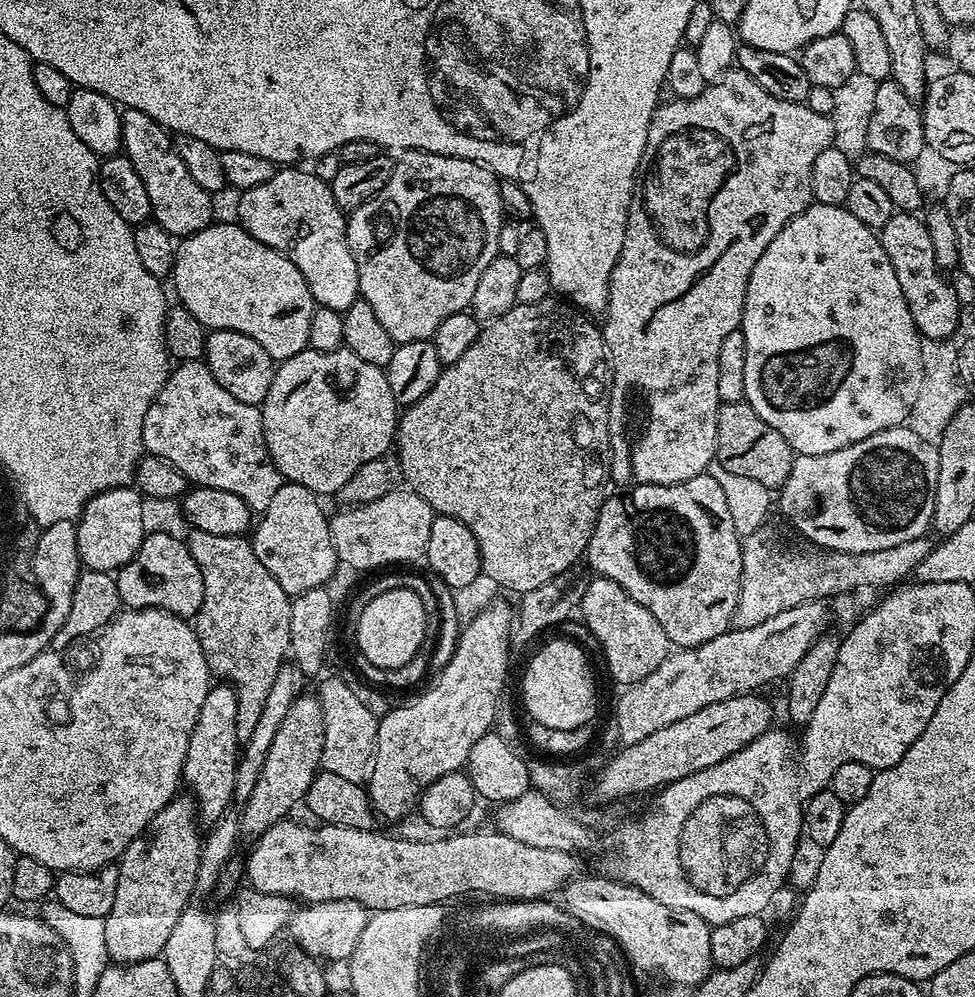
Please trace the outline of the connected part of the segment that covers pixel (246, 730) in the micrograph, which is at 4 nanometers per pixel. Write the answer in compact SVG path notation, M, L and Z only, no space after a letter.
M189 531L186 543L198 570L202 570L204 597L200 612L194 618L196 637L202 646L206 666L213 677L232 685L238 702L236 719L236 737L243 742L250 738L254 726L258 726L258 717L262 715L270 686L280 667L286 663L290 649L290 610L292 602L282 586L274 580L274 575L263 566L252 549L251 543L244 536L227 536L226 534L206 534Z

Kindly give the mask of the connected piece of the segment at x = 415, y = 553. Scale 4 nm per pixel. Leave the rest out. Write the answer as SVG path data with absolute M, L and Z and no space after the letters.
M397 490L382 494L382 498L374 498L369 504L344 506L339 510L331 513L328 528L341 565L384 570L389 566L407 565L404 564L407 560L416 560L419 556L421 559L428 551L434 513L416 492Z

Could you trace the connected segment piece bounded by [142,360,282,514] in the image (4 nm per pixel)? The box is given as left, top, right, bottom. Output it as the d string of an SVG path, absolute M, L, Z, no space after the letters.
M186 360L177 363L169 371L162 390L158 390L150 410L146 410L146 422L142 422L142 438L147 455L170 462L170 466L179 470L193 485L230 490L230 494L238 494L238 498L248 503L256 514L266 510L282 483L280 471L268 457L259 407L240 402L224 390L204 360Z

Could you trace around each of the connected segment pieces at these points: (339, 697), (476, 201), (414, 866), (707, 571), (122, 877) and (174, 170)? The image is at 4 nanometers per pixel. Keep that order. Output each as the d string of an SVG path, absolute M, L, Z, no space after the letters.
M340 678L326 679L316 690L323 712L323 752L321 769L341 775L355 784L363 783L370 772L371 758L375 753L379 719Z
M408 150L401 156L404 157L393 163L392 173L386 186L382 186L382 190L378 190L374 198L362 202L362 206L351 209L346 220L348 245L354 254L354 262L358 266L360 296L366 302L370 302L374 314L378 314L378 322L382 322L386 334L390 334L390 338L397 344L429 339L434 334L434 330L438 330L438 322L442 322L442 318L450 318L450 314L463 312L471 305L474 286L478 286L478 278L482 275L482 270L486 270L486 266L490 266L490 262L498 254L498 230L506 219L504 207L500 201L500 180L492 169L484 167L483 164L477 164L475 160L463 160L457 156L443 156L433 152Z
M292 818L278 821L270 830L266 830L255 841L252 853L248 856L248 868L246 864L246 880L251 887L260 892L274 895L284 895L295 898L300 902L317 904L318 902L330 902L331 900L353 900L372 912L382 910L398 910L398 906L426 906L427 904L444 904L451 896L464 896L467 892L485 892L488 898L499 898L501 901L517 900L543 900L551 897L551 892L559 893L569 880L577 875L577 857L570 852L562 850L542 850L538 846L526 846L526 842L518 842L518 838L510 838L506 834L489 830L489 832L464 832L448 834L445 840L399 840L396 836L383 836L380 830L367 832L366 830L354 830L343 828L333 824L320 824L311 828L308 824L295 824Z
M711 474L695 476L682 481L681 484L636 484L629 492L624 492L621 496L609 495L596 519L596 525L588 543L586 564L587 560L596 576L604 576L608 580L618 582L618 586L622 586L622 590L626 590L626 594L630 594L630 598L634 598L634 602L646 606L646 610L650 610L650 614L654 614L654 618L658 618L658 626L662 626L662 630L666 630L669 645L675 646L677 649L696 648L702 642L710 642L710 638L718 638L718 634L729 631L740 589L742 538L734 530L734 521L730 519L730 509L726 506L726 494L722 494L722 486L718 486L718 482Z
M185 794L177 795L175 800L167 804L155 818L148 823L147 828L138 838L134 838L134 842L130 842L130 846L126 846L126 850L120 855L118 861L118 894L114 894L114 906L110 906L110 914L104 917L104 925L106 926L106 950L108 951L109 961L113 965L137 964L143 960L157 959L163 953L166 946L166 938L170 938L170 933L174 931L174 926L178 922L178 918L182 918L182 910L186 910L186 906L193 899L196 892L196 879L198 878L198 870L200 869L200 845L202 843L201 833L196 833L198 829L198 813L193 797Z
M124 108L121 111L120 125L123 155L130 158L134 170L138 170L138 178L142 178L142 186L146 186L146 195L150 197L152 207L152 220L174 238L189 236L213 223L213 197L202 190L202 186L198 186L194 178L190 178L190 170L186 170L182 158L178 158L168 129L154 122L154 118L142 114L142 110L133 108Z

